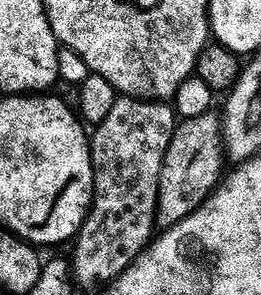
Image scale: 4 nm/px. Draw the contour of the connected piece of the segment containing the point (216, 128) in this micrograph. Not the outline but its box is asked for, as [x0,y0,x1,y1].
[155,111,225,230]

